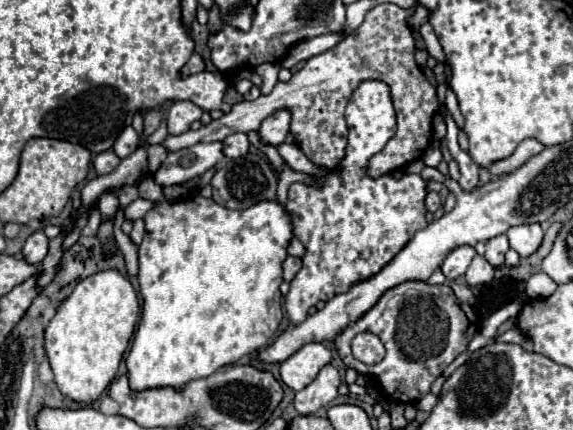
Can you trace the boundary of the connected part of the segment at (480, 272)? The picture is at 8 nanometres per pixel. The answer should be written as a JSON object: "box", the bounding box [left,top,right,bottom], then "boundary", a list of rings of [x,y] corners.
{"box":[465,256,495,286],"boundary":[[[475,256],[471,266],[467,268],[465,280],[469,286],[477,286],[477,284],[489,284],[493,280],[493,272],[495,268],[483,258],[483,256]]]}

